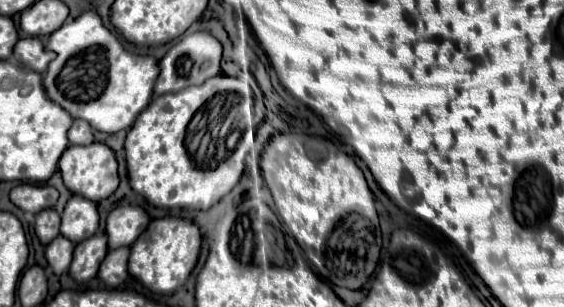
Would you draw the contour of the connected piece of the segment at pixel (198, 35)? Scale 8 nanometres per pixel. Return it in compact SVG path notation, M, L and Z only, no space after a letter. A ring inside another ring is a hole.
M209 31L183 33L183 37L175 45L171 45L171 49L159 61L159 77L155 83L155 95L181 91L183 87L189 87L189 85L201 85L205 79L219 75L221 73L221 67L219 67L221 53L223 53L221 43Z

